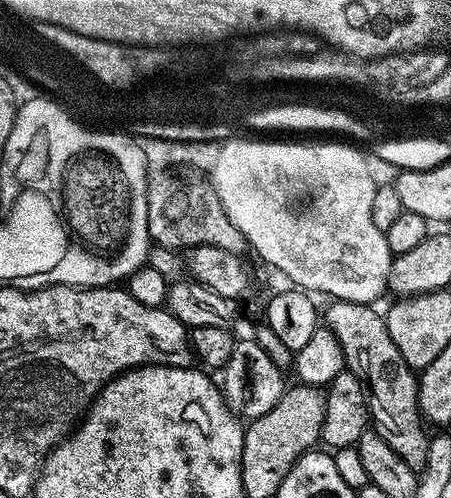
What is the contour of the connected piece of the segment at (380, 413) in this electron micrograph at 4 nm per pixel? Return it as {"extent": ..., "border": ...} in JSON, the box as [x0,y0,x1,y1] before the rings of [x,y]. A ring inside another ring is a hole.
{"extent":[323,300,431,471],"border":[[[334,300],[330,305],[333,306],[323,313],[324,324],[333,332],[335,339],[339,339],[339,347],[343,347],[348,372],[354,373],[367,390],[370,418],[378,430],[385,432],[384,438],[391,451],[395,451],[395,455],[399,455],[399,459],[403,459],[407,467],[411,467],[414,471],[424,470],[431,437],[430,434],[425,434],[426,422],[421,416],[420,407],[417,406],[418,374],[406,363],[403,355],[399,355],[399,347],[395,347],[395,339],[391,339],[391,331],[387,331],[384,316],[380,312],[377,314],[373,305],[338,300]]]}

